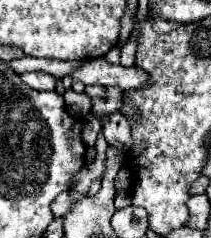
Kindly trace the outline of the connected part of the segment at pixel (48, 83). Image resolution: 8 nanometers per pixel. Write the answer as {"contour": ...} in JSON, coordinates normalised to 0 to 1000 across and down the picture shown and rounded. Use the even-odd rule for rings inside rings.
{"contour":[[[109,307],[100,332],[166,382],[251,382],[261,357],[270,357],[270,324],[232,315],[232,307]]]}

